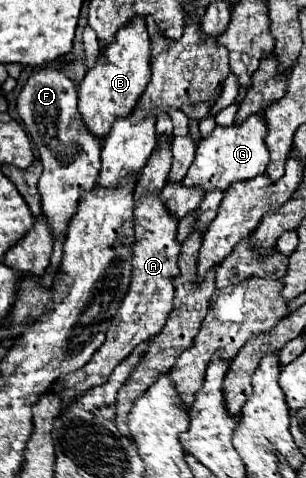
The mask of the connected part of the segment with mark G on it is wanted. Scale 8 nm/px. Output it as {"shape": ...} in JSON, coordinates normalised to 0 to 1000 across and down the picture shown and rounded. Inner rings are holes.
{"shape":[[[866,230],[820,238],[788,259],[755,264],[703,264],[696,276],[650,293],[637,314],[637,335],[598,372],[605,389],[657,389],[670,402],[690,393],[735,397],[748,385],[775,377],[807,377],[859,364],[879,343],[879,314],[866,301],[873,289],[873,255],[866,255]]]}

